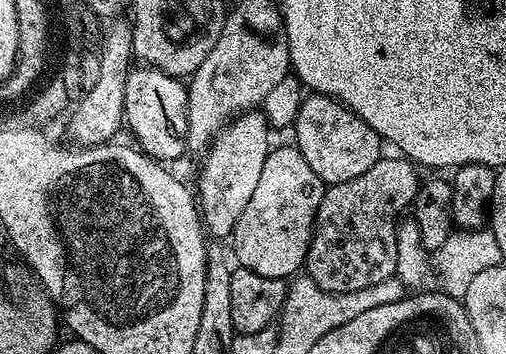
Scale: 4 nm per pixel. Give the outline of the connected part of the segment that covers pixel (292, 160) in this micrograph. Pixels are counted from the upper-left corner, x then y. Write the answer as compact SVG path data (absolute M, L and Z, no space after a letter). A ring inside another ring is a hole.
M278 146L267 152L253 200L245 204L245 212L241 212L235 225L233 243L234 257L237 262L239 257L238 265L242 269L287 280L298 275L306 263L307 245L311 243L311 230L315 226L325 183L313 168L309 168L298 146Z

